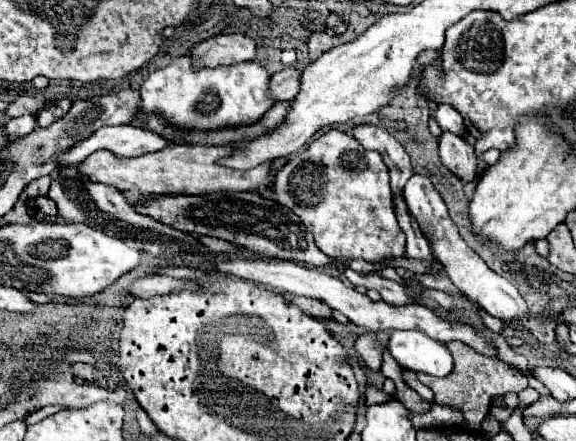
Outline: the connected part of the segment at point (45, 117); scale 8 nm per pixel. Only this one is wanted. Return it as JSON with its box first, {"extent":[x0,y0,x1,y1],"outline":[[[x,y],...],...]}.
{"extent":[36,101,56,127],"outline":[[[52,101],[52,105],[48,105],[46,109],[40,109],[40,113],[36,111],[36,121],[38,121],[38,125],[40,127],[48,127],[50,123],[54,123],[56,121],[56,101]]]}

